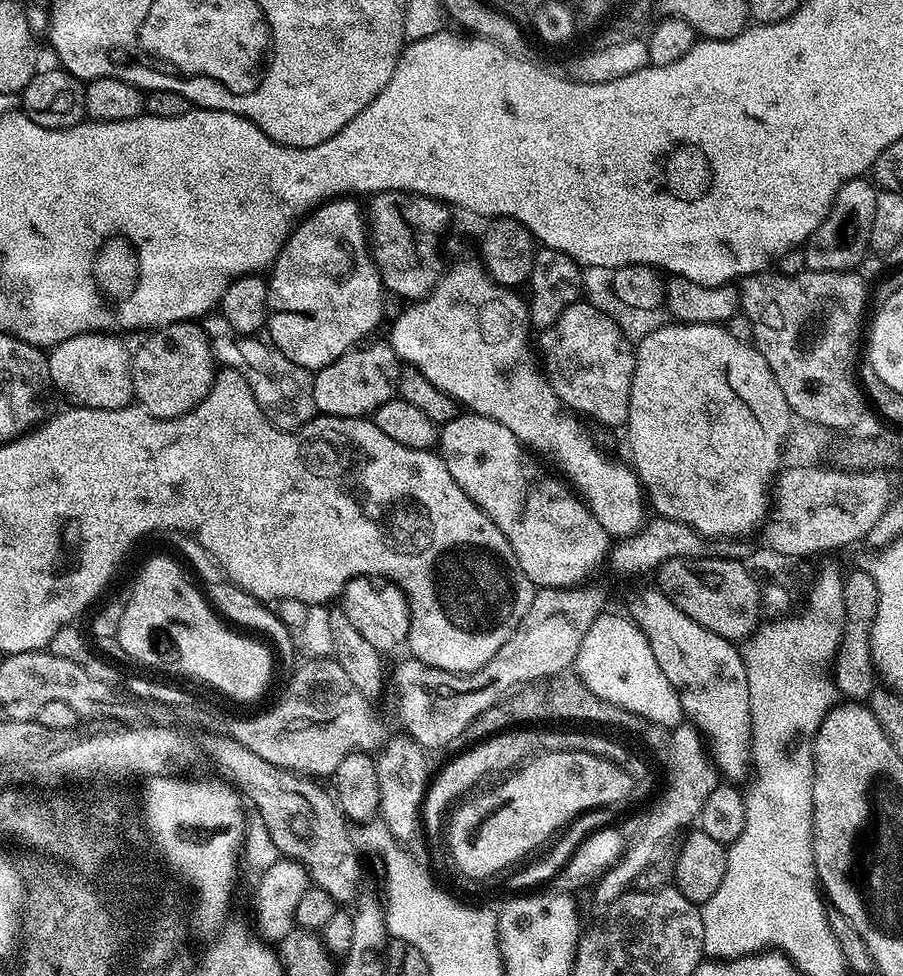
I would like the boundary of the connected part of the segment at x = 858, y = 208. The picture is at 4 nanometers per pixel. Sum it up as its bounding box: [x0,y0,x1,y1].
[803,178,877,272]

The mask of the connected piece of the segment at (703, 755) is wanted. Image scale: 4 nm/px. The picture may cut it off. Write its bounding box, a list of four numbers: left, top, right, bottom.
[596,722,718,906]

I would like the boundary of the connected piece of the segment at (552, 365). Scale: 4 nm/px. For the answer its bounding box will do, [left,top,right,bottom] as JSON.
[538,303,636,428]

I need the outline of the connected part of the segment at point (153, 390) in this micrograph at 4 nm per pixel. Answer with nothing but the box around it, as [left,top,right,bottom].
[132,322,218,420]

